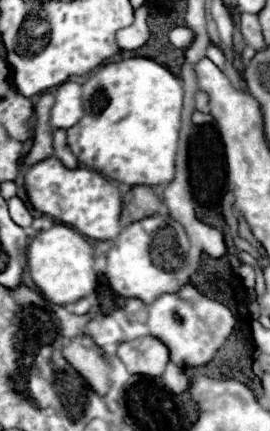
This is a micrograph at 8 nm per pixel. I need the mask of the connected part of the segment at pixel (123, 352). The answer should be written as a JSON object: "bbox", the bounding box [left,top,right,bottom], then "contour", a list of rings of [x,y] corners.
{"bbox":[116,335,170,377],"contour":[[[154,335],[122,343],[116,353],[130,373],[160,377],[170,361],[168,347]]]}

